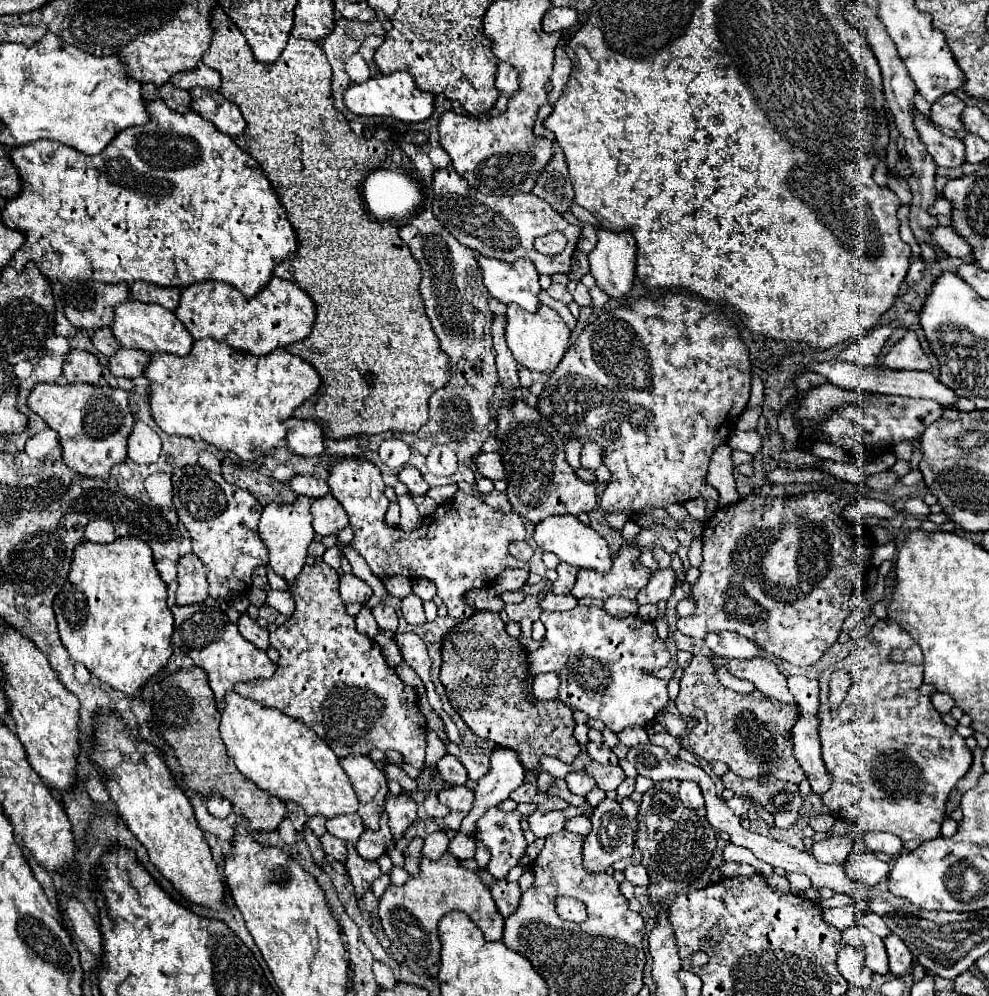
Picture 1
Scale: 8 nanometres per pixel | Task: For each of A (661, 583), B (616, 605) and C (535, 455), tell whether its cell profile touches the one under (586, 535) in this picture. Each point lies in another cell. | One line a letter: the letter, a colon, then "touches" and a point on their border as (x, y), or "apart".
A: apart
B: apart
C: touches (557, 515)

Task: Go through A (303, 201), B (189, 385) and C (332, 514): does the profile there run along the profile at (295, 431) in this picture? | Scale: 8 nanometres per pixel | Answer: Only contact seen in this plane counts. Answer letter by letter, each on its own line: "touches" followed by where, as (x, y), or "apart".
A: touches (312, 421)
B: touches (286, 426)
C: apart

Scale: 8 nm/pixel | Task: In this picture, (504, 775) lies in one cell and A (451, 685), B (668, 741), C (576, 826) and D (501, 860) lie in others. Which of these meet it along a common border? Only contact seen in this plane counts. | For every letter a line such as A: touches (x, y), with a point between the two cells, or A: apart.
A: touches (516, 755)
B: apart
C: apart
D: touches (480, 817)

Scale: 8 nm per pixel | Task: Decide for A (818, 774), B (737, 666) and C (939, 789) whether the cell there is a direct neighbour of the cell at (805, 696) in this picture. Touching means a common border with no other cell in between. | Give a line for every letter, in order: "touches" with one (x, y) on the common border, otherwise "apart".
A: touches (809, 712)
B: touches (790, 690)
C: touches (819, 697)

